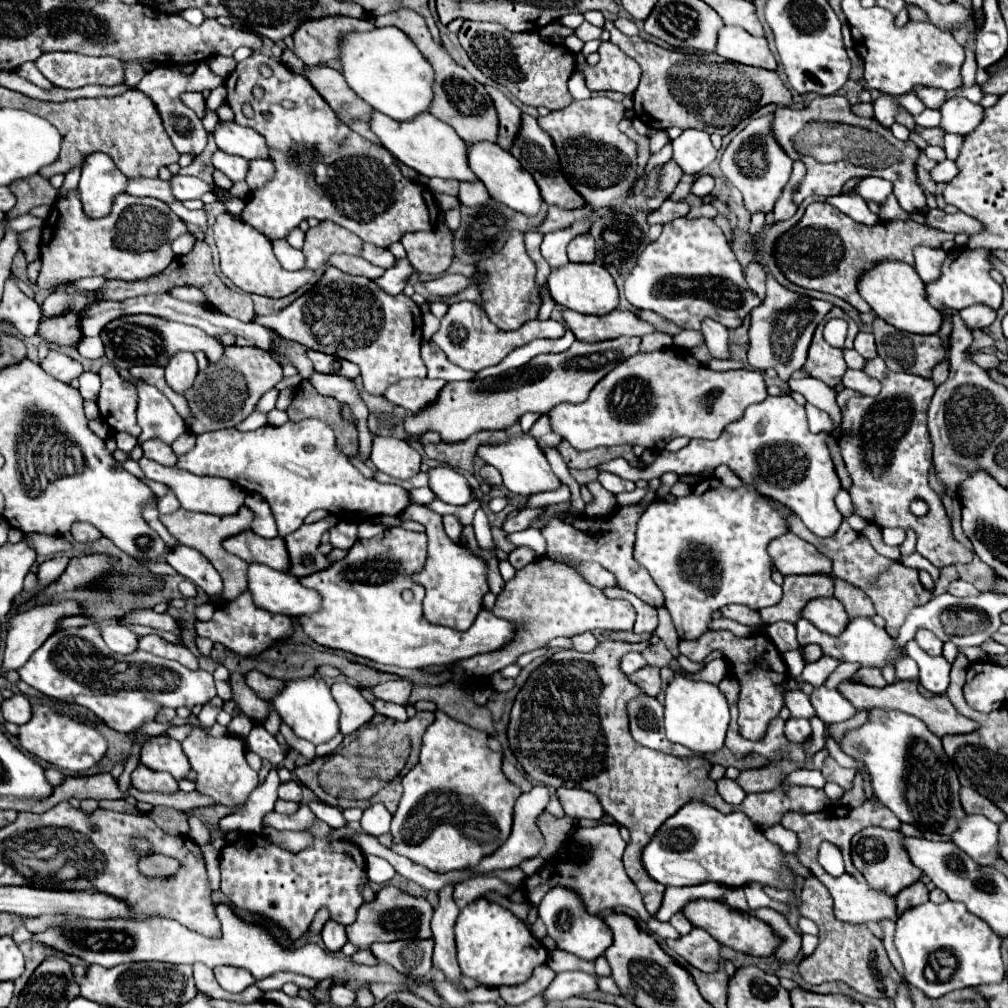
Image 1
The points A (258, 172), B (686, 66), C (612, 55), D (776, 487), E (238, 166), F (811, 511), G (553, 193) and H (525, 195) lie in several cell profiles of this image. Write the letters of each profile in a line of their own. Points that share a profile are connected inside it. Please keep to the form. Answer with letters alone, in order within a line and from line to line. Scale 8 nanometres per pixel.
A
B
C
D F
E
G
H

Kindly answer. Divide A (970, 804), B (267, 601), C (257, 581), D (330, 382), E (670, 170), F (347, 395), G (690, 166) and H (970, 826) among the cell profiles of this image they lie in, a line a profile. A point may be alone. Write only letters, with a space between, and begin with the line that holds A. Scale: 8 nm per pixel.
A
B C
D F
E
G
H

